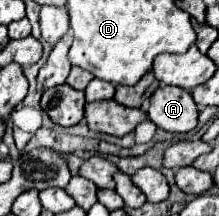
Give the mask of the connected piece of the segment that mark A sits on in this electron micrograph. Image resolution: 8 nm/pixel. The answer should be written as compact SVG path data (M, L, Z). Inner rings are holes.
M160 86L150 96L148 118L166 132L190 132L198 124L198 108L192 94L178 86Z

